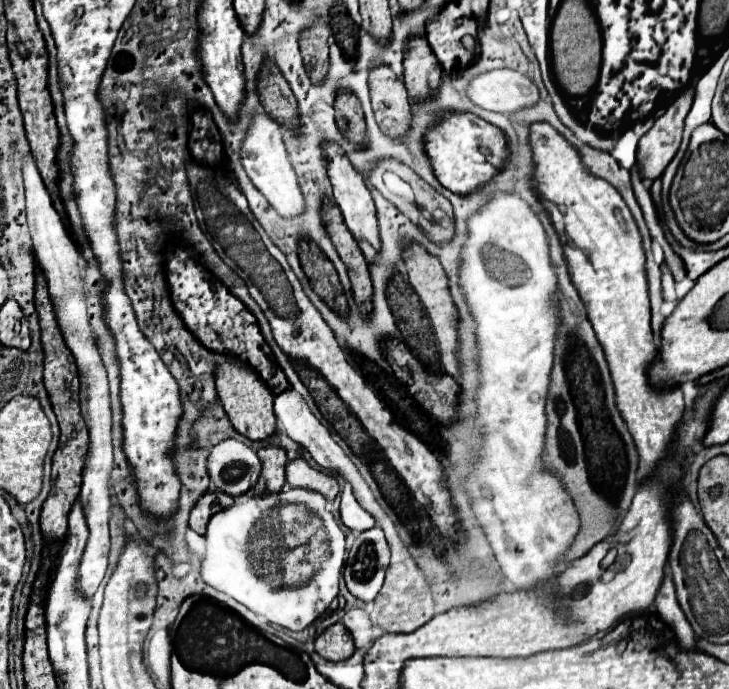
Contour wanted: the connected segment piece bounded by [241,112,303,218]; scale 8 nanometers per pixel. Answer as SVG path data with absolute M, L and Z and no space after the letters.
M257 112L247 128L247 136L241 144L241 162L249 176L249 180L255 184L255 188L269 200L269 204L283 216L283 218L295 218L303 212L303 194L299 192L297 176L293 172L293 166L287 158L283 140L283 126L271 118L269 114Z

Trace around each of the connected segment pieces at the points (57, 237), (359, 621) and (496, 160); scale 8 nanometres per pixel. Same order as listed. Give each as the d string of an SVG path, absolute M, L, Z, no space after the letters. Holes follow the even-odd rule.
M33 156L25 158L23 166L25 176L25 196L27 196L27 224L33 238L35 258L39 262L39 268L47 280L49 298L55 306L55 318L59 324L59 330L65 338L67 348L71 350L81 384L87 384L87 426L89 426L89 456L83 470L83 486L79 494L79 502L83 504L83 514L89 528L89 540L85 546L85 552L79 562L79 592L83 596L93 598L97 592L105 572L107 572L107 558L109 558L109 516L111 516L111 498L109 498L109 478L113 470L113 446L111 446L111 406L109 406L109 386L107 386L107 374L101 364L101 356L95 346L95 336L91 332L87 310L85 310L85 288L79 268L79 252L73 244L73 240L67 236L65 226L61 222L61 216L57 214L53 200L39 176L39 170L35 166Z
M353 608L343 616L343 624L355 640L355 648L369 648L373 642L373 626L365 610Z
M445 112L443 118L425 130L425 154L431 160L435 178L455 194L469 194L473 188L491 180L507 158L505 134L469 112ZM481 146L487 146L491 154L481 154Z

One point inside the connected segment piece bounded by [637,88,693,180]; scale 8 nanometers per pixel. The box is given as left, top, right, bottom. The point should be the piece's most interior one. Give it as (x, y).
(655, 150)

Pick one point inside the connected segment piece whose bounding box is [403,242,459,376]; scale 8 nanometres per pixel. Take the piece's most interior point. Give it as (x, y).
(426, 276)

